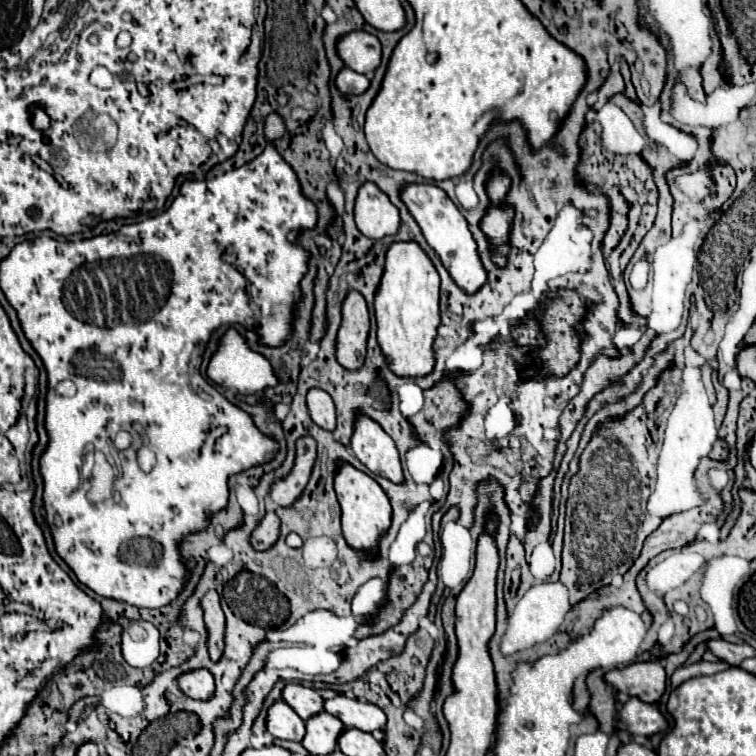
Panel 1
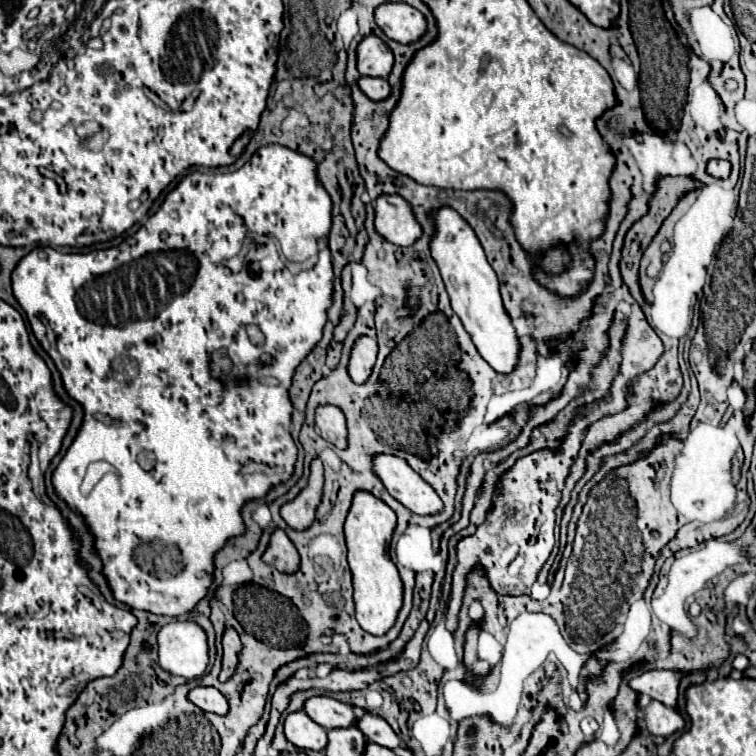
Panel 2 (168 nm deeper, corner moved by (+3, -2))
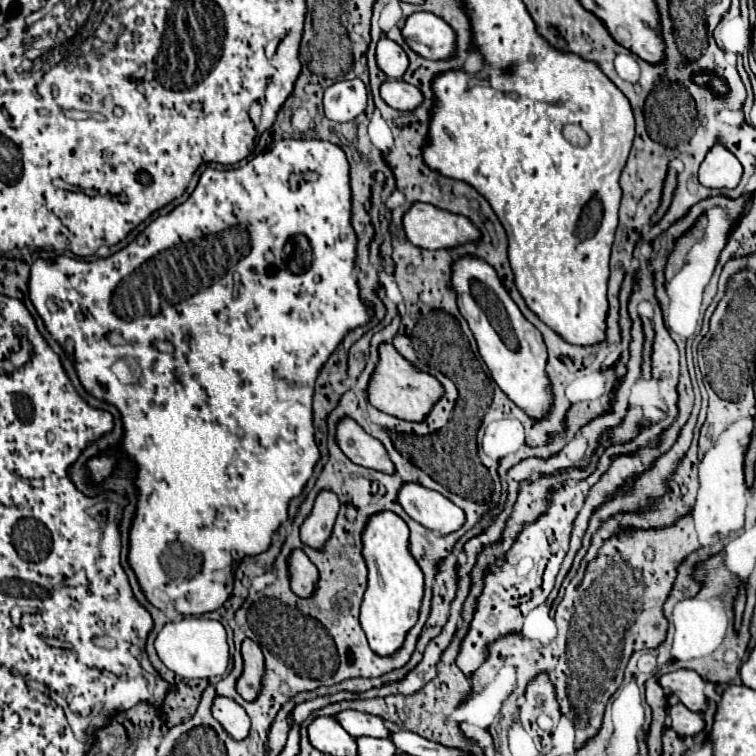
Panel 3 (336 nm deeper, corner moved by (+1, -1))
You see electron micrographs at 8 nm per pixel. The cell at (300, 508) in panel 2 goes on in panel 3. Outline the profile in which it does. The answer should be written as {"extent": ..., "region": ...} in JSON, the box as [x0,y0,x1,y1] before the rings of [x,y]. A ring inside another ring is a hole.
{"extent":[301,491,341,551],"region":[[[321,491],[315,499],[315,507],[313,507],[311,515],[301,525],[301,541],[305,545],[309,545],[311,549],[321,551],[333,531],[333,523],[337,519],[339,507],[341,507],[341,503],[335,493]]]}

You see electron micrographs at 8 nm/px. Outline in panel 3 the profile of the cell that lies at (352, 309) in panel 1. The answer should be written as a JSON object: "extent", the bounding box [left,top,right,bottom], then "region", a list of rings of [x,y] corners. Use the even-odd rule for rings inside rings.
{"extent":[369,343,445,423],"region":[[[391,343],[381,345],[379,365],[377,365],[377,369],[371,377],[371,385],[369,385],[369,403],[373,407],[377,407],[379,411],[385,411],[393,417],[421,423],[429,415],[433,405],[441,399],[441,395],[445,395],[445,389],[441,387],[437,377],[417,369],[413,363],[403,359]]]}

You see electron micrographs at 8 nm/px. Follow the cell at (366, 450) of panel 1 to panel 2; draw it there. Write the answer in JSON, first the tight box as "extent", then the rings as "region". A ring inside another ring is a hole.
{"extent":[371,454,443,514],"region":[[[379,454],[371,458],[373,472],[379,476],[389,494],[415,514],[435,514],[443,508],[441,498],[435,490],[411,470],[411,466],[391,454]]]}

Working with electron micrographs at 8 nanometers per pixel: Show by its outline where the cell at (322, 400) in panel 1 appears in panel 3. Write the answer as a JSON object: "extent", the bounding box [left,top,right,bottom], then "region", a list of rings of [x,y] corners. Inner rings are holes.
{"extent":[337,419,395,475],"region":[[[343,419],[337,425],[337,443],[341,451],[357,465],[375,469],[381,473],[391,475],[395,471],[393,461],[389,459],[389,453],[385,451],[383,443],[373,439],[369,433],[365,433],[353,419]]]}

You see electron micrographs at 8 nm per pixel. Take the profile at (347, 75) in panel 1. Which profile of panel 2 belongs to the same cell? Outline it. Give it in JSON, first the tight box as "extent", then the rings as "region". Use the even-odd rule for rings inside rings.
{"extent":[357,76,391,100],"region":[[[361,76],[361,78],[357,80],[357,84],[359,84],[361,92],[363,92],[367,98],[371,98],[371,100],[383,100],[383,98],[387,98],[389,92],[391,92],[391,86],[389,86],[389,82],[387,82],[385,78]]]}

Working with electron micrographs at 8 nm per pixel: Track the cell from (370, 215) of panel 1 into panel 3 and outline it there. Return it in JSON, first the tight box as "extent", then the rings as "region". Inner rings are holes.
{"extent":[403,203,481,249],"region":[[[415,203],[409,209],[409,213],[403,217],[403,227],[405,227],[407,239],[413,245],[423,249],[453,249],[453,247],[475,243],[481,239],[481,231],[465,215],[455,215],[451,211],[433,207],[429,203]]]}

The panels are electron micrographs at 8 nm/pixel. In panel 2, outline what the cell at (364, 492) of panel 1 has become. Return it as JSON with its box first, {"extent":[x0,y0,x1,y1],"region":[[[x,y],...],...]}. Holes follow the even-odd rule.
{"extent":[345,492,403,636],"region":[[[355,492],[347,520],[345,520],[345,542],[347,542],[347,560],[353,572],[355,586],[355,614],[359,626],[375,636],[385,634],[401,608],[403,584],[397,574],[395,564],[389,558],[389,542],[395,530],[397,518],[395,512],[383,504],[383,500],[371,496],[371,492]]]}

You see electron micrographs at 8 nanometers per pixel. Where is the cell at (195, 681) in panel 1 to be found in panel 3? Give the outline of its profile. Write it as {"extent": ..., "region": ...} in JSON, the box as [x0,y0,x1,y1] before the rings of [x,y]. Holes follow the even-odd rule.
{"extent":[213,697,251,741],"region":[[[217,697],[213,703],[213,717],[223,725],[227,735],[235,741],[241,741],[249,735],[251,719],[245,709],[227,697]]]}

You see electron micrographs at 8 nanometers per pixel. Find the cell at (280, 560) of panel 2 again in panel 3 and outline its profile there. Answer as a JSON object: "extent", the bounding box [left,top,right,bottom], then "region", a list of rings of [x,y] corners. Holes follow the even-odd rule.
{"extent":[289,549,319,599],"region":[[[295,549],[291,553],[289,573],[291,573],[291,589],[297,597],[305,599],[305,597],[311,597],[315,593],[319,571],[301,549]]]}

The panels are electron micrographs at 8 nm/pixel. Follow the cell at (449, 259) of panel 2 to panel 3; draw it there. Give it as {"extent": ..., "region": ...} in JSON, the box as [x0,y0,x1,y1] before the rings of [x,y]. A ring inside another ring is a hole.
{"extent":[453,257,553,419],"region":[[[463,257],[453,263],[453,289],[457,291],[459,311],[467,319],[477,339],[479,353],[489,367],[493,381],[531,419],[545,419],[553,407],[553,389],[545,371],[547,347],[539,329],[521,315],[519,307],[513,303],[507,289],[501,285],[495,269],[481,259]],[[505,323],[509,327],[505,327]],[[505,329],[511,329],[511,339],[517,343],[517,349],[507,345]]]}

